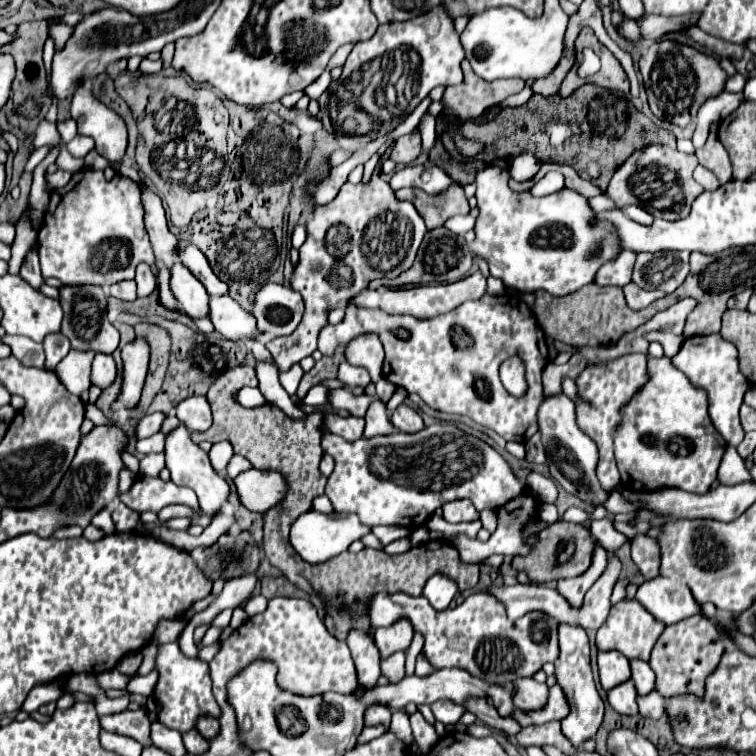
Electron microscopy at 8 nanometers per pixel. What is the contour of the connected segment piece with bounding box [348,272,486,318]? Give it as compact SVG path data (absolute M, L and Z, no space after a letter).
M480 272L470 274L464 280L458 280L454 284L440 284L440 286L416 286L416 288L400 288L400 290L362 290L358 296L354 296L348 304L364 306L364 308L380 308L388 314L410 314L416 318L434 318L440 314L446 314L454 310L456 306L476 300L482 294L486 294L486 278Z

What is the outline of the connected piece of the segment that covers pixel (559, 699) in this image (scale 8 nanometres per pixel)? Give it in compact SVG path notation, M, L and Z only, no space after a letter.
M554 684L550 688L550 696L548 696L548 704L544 710L538 712L522 712L522 710L514 710L512 716L528 726L528 724L544 724L550 720L564 720L568 716L568 698L564 698L564 690L560 690L558 684Z

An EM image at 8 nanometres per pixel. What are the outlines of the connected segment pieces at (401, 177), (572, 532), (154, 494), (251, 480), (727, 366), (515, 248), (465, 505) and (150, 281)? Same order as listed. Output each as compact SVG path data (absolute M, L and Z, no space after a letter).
M420 164L420 166L406 166L392 174L390 186L392 190L400 188L422 188L428 194L444 194L452 186L452 178L434 164Z
M556 522L540 532L540 542L536 544L536 550L532 550L532 554L526 558L516 556L512 560L512 566L516 570L524 570L532 582L538 582L538 584L556 582L560 578L580 576L590 566L592 550L594 550L594 542L590 538L590 532L582 524Z
M148 476L136 478L130 492L120 494L120 500L128 508L140 514L146 510L160 512L168 504L186 504L186 506L192 506L194 510L198 508L194 490L176 486L174 482L164 482L162 478L148 478Z
M252 468L234 478L234 486L242 504L254 512L264 512L278 506L284 500L284 494L288 494L288 482L284 482L284 476L276 470L266 472Z
M720 334L692 336L686 338L680 352L672 358L672 366L684 372L692 386L706 390L708 394L708 414L716 430L724 436L730 446L738 446L744 440L744 428L740 424L740 406L744 402L744 392L748 390L748 380L738 370L738 350L734 344L720 338Z
M500 168L480 170L476 176L476 200L480 214L476 218L476 240L472 244L474 256L480 256L488 262L490 274L500 278L506 288L514 288L520 294L530 294L536 290L544 290L552 296L566 296L580 290L586 284L592 284L596 278L596 270L604 262L610 262L620 254L620 246L614 244L616 230L608 226L608 222L600 222L600 226L592 226L594 210L584 196L576 190L562 188L556 194L534 198L530 192L512 192L508 188L510 174Z
M454 500L454 502L446 502L442 506L444 510L444 520L446 522L472 522L478 520L478 512L472 506L470 500Z
M140 264L136 268L136 284L138 284L138 296L148 296L156 288L156 280L148 264Z

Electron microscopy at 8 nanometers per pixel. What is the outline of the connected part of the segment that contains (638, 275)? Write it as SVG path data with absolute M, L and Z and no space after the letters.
M644 252L634 264L632 282L644 290L672 294L690 274L688 252Z

